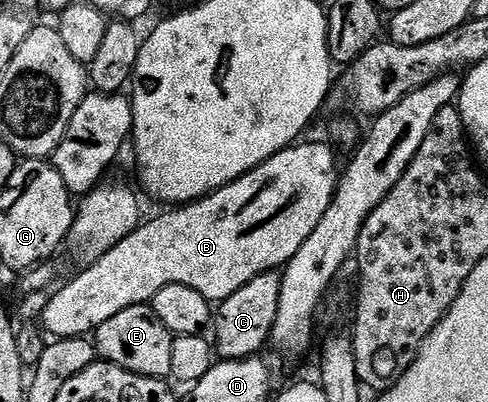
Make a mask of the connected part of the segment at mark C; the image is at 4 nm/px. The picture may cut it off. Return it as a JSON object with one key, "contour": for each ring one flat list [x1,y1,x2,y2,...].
{"contour":[[278,271,260,273,260,277,252,277,244,289,236,289,232,297,217,304,212,319,212,342,222,359,253,359,262,346,270,343,270,334,276,325,276,309,280,309,281,284]]}

